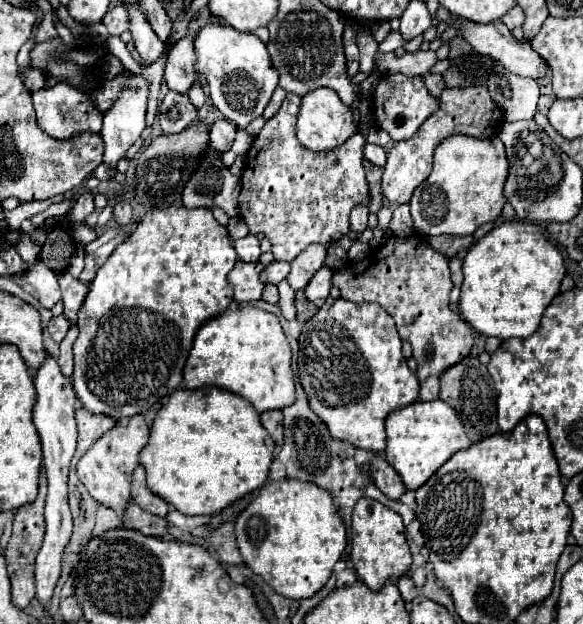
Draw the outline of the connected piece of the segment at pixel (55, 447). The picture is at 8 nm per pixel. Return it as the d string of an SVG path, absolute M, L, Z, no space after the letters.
M47 356L45 364L41 364L41 368L33 374L33 382L37 388L37 404L33 408L33 422L41 436L43 468L47 474L47 502L45 502L47 532L45 532L45 542L35 560L35 584L37 584L37 600L41 602L43 608L47 608L53 596L55 584L59 580L59 574L61 574L61 556L73 534L73 518L71 518L71 510L67 502L67 474L69 474L69 464L75 454L75 442L77 442L77 426L73 418L73 412L75 412L73 404L77 400L77 394L73 390L71 380L61 374L57 360L53 356Z

